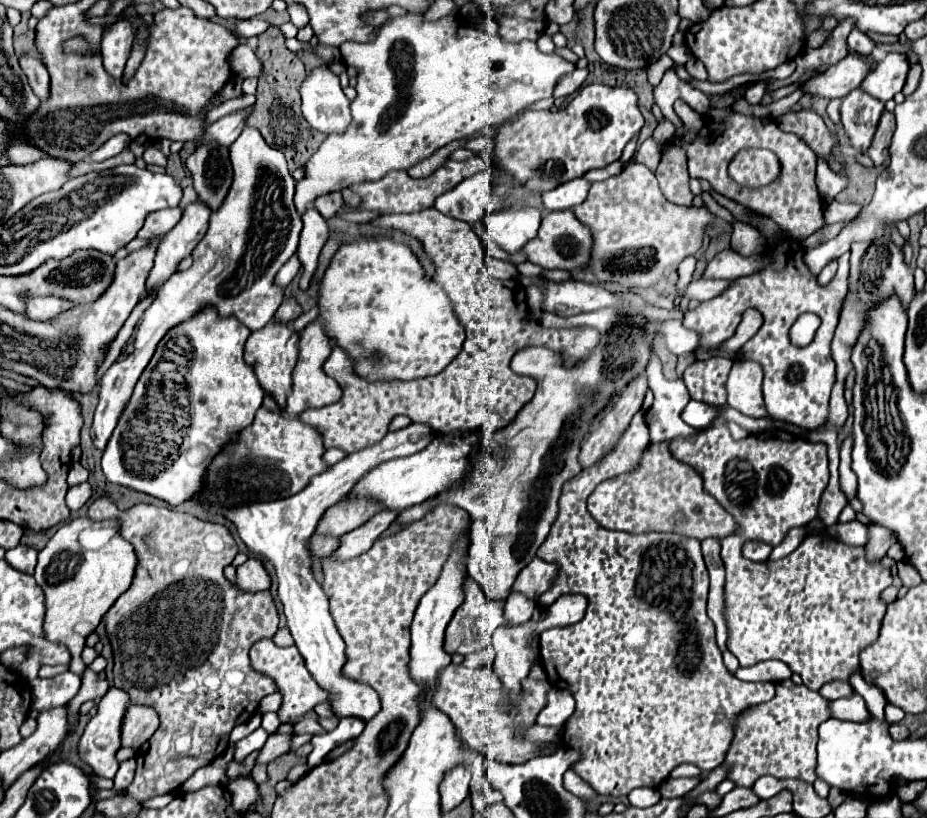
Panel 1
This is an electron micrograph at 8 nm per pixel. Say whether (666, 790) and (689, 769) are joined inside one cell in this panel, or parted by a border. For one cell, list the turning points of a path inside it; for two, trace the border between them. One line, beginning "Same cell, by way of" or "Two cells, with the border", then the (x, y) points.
Two cells, with the border (669, 777), (675, 779), (693, 778), (698, 777), (701, 773)

